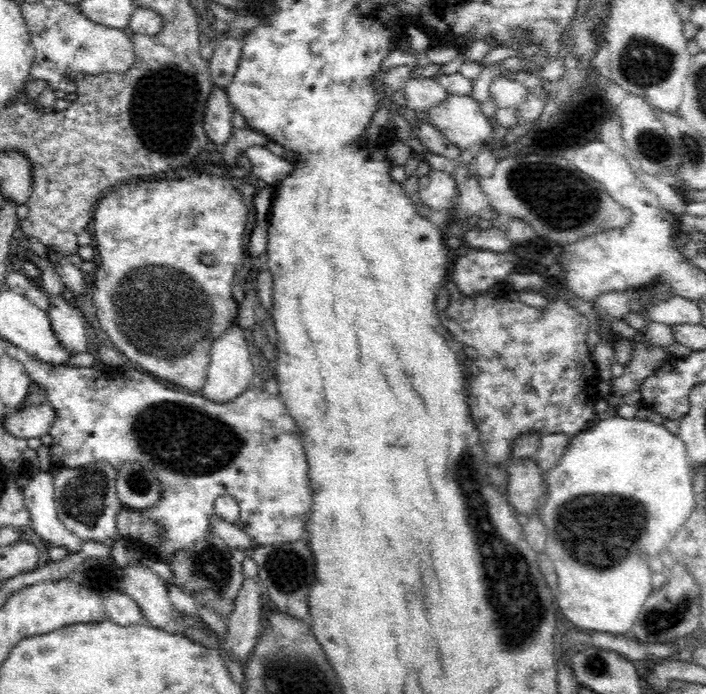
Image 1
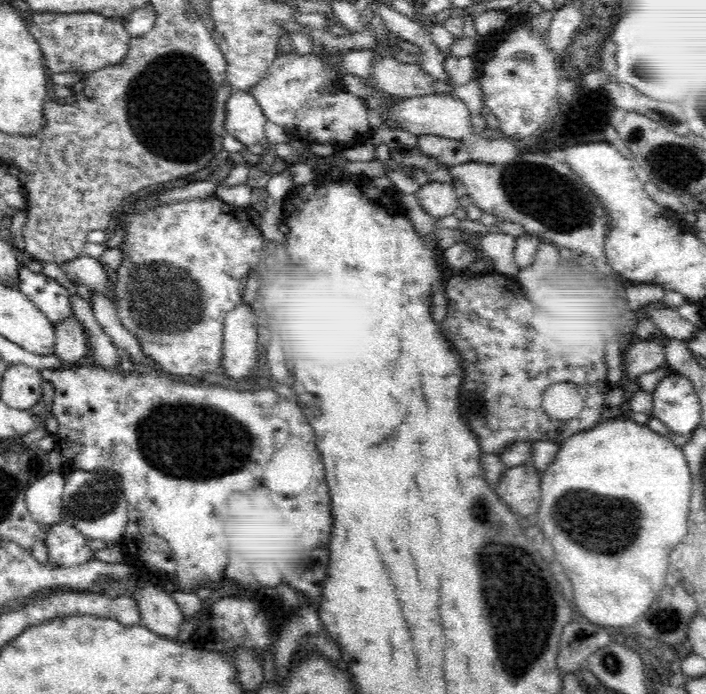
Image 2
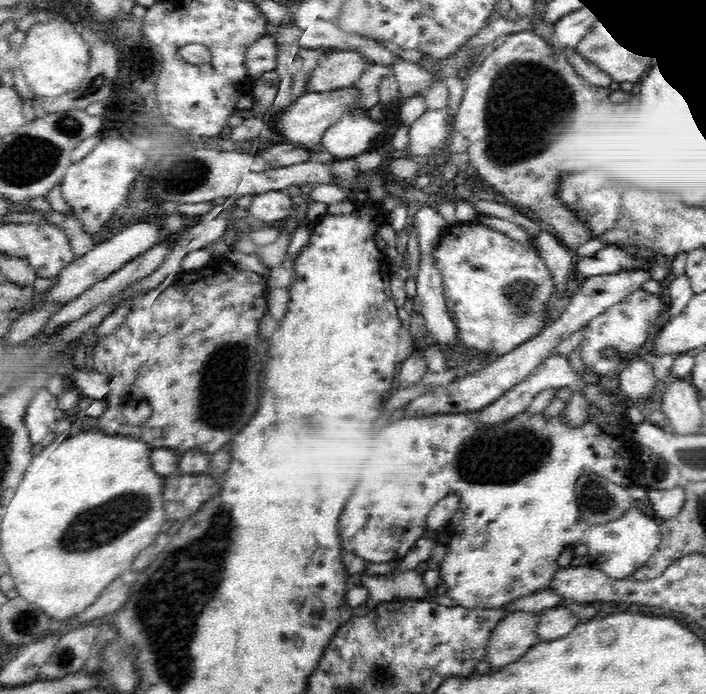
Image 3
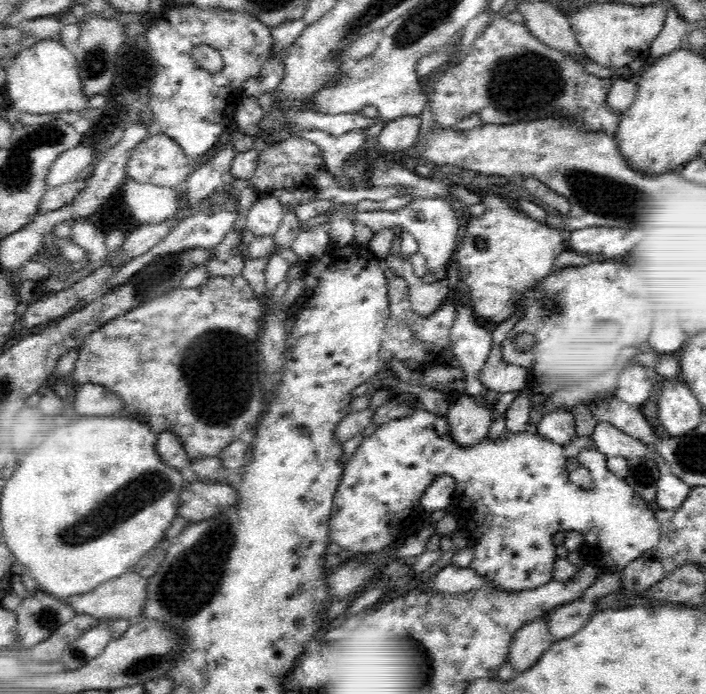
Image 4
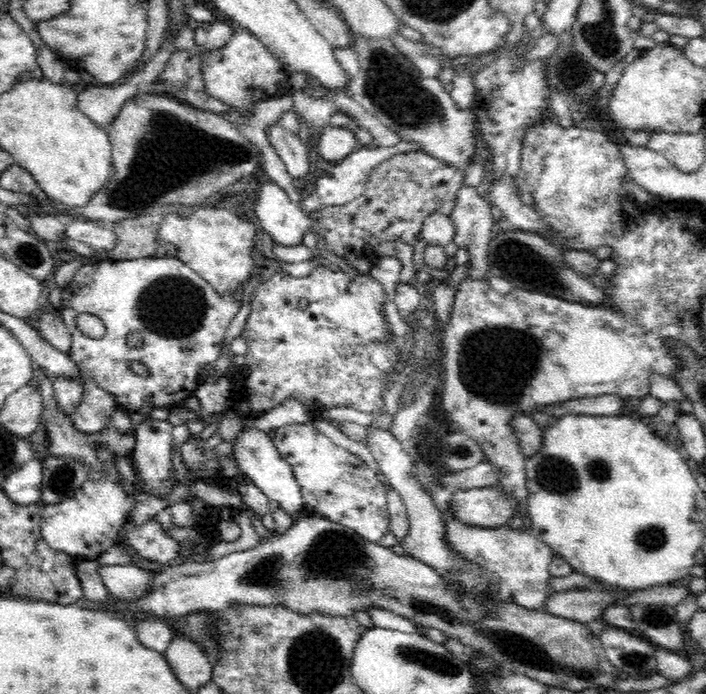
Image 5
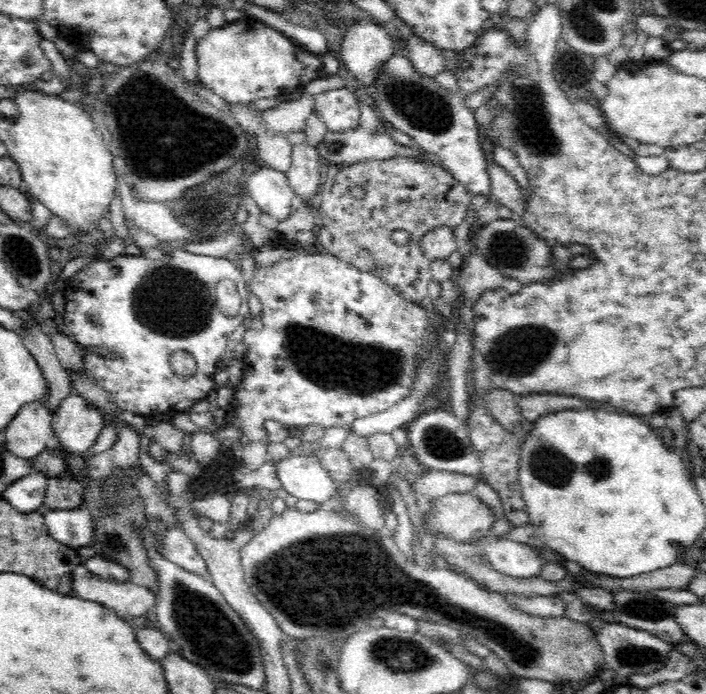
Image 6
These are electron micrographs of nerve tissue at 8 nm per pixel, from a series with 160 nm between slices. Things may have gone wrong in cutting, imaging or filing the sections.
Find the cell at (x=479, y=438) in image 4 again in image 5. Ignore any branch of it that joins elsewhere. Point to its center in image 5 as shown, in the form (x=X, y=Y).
(x=256, y=455)

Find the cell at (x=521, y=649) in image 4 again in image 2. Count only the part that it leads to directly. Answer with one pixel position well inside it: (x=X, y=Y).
(x=160, y=613)

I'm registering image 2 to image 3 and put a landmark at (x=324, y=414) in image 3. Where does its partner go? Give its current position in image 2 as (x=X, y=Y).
(x=379, y=415)

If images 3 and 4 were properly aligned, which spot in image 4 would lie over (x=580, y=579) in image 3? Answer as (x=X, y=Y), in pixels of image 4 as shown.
(x=591, y=572)

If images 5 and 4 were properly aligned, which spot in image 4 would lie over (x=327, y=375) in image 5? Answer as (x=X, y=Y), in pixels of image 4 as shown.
(x=376, y=372)

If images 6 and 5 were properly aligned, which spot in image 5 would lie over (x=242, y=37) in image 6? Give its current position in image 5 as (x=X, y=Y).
(x=243, y=45)

